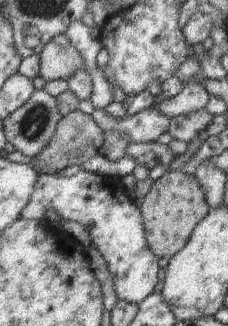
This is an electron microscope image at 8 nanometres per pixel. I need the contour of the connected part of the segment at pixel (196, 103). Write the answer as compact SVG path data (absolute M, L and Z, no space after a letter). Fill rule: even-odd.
M189 82L178 96L174 96L170 100L155 102L152 105L152 110L158 110L166 118L172 119L176 116L188 114L188 112L205 109L208 100L210 100L210 94L208 94L208 90L202 87L200 82Z

